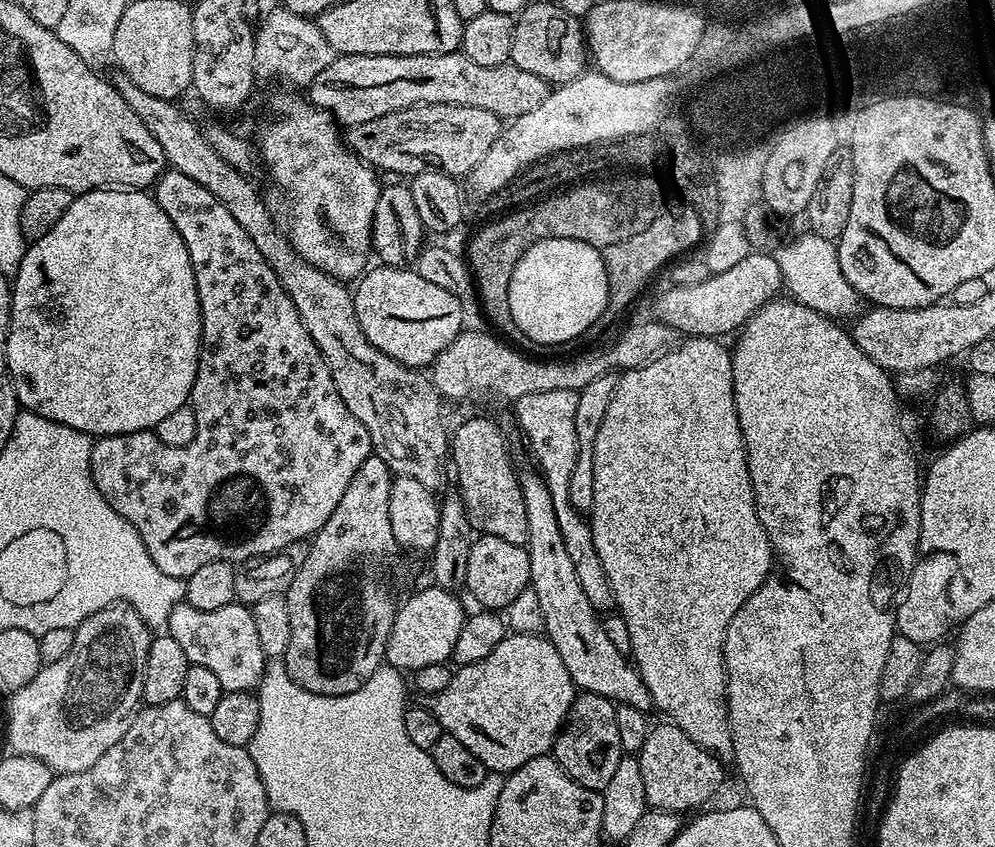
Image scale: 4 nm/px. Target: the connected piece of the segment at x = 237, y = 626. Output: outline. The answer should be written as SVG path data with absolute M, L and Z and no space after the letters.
M186 602L178 604L170 610L166 632L174 638L174 642L178 642L178 646L182 646L189 664L206 666L206 670L217 675L225 692L259 689L266 657L254 626L251 607L233 602L218 610L194 610L194 606Z

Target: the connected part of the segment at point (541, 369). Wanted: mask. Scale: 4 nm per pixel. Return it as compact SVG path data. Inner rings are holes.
M651 318L645 324L632 324L616 341L612 348L596 348L593 352L584 352L581 356L576 356L573 360L531 360L523 351L517 350L511 343L503 339L495 340L492 336L487 336L484 332L461 331L442 354L430 366L430 379L436 386L436 391L440 393L445 401L448 400L508 400L514 402L526 394L543 394L550 390L581 390L594 378L602 378L602 374L616 372L617 370L627 370L630 368L644 368L651 360L657 360L665 352L676 347L678 343L678 333L676 329L668 324L663 324L658 318Z

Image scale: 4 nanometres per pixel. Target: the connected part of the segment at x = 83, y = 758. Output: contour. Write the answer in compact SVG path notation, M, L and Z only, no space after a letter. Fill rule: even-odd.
M121 602L103 608L75 627L74 647L66 658L45 664L8 700L8 744L17 756L38 758L53 773L90 770L126 731L134 713L142 704L142 682L146 658L154 636L148 623L133 608Z

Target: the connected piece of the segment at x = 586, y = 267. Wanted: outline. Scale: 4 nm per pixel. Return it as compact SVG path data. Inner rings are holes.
M574 238L534 242L514 266L508 300L514 322L533 345L578 339L600 315L608 312L608 274L601 249Z

